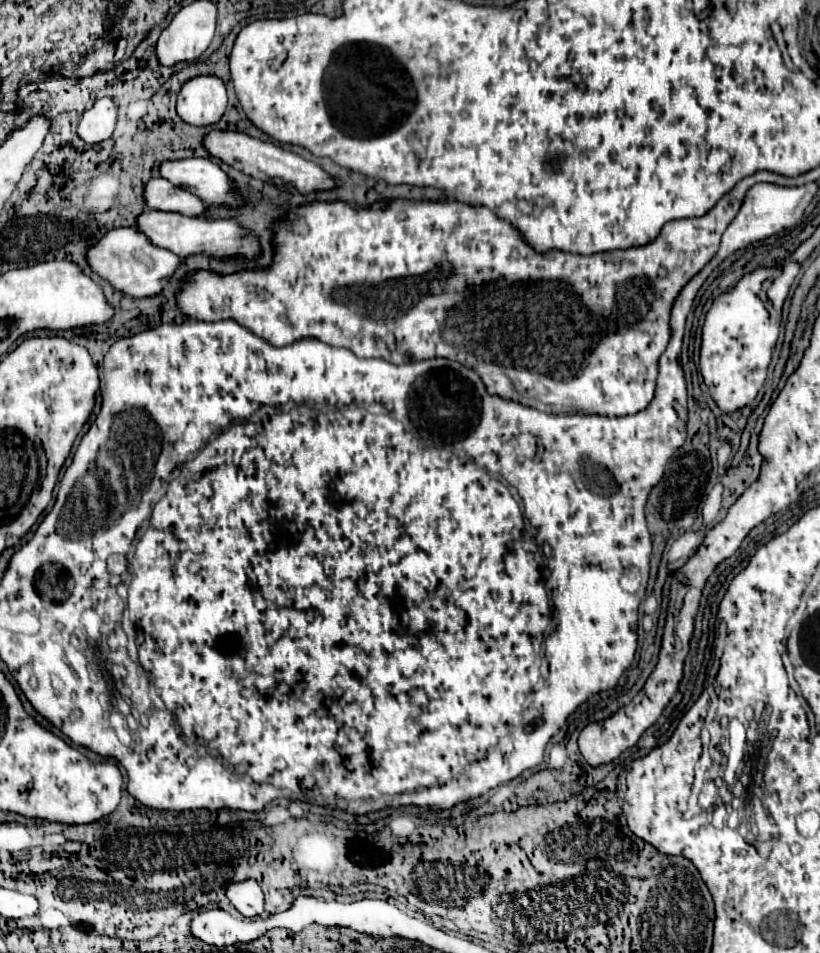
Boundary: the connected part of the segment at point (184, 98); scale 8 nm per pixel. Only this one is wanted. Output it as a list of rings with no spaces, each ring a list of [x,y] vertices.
[[[199,75],[185,81],[177,95],[177,113],[191,125],[217,123],[225,113],[225,107],[225,83],[215,75]]]

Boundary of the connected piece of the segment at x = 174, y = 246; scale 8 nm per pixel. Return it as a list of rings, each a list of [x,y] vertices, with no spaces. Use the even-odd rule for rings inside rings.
[[[143,211],[135,217],[135,229],[143,233],[155,247],[169,249],[175,255],[187,257],[193,253],[207,253],[215,257],[225,257],[225,255],[245,255],[245,257],[255,257],[259,253],[259,243],[255,237],[251,237],[245,229],[241,229],[235,221],[229,219],[197,219],[197,217],[187,217],[181,213],[165,213],[165,211]]]

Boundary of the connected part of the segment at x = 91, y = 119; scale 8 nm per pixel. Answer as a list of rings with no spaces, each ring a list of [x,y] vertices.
[[[103,97],[81,115],[77,135],[89,145],[101,143],[111,137],[115,121],[117,121],[117,107],[109,97]]]

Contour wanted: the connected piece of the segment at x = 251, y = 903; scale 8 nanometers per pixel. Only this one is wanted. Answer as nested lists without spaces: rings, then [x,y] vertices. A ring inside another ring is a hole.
[[[245,879],[239,883],[231,883],[225,889],[227,899],[231,905],[245,917],[255,917],[263,913],[263,893],[253,879]]]

